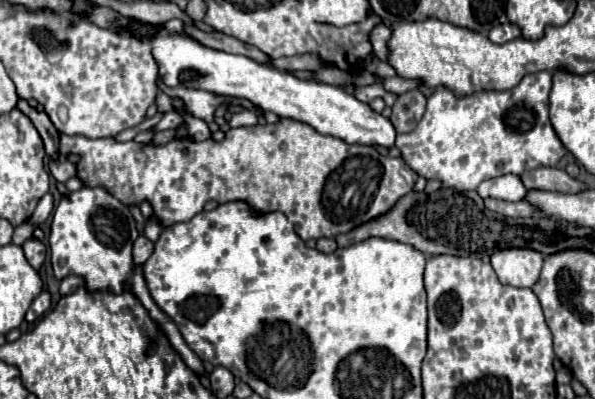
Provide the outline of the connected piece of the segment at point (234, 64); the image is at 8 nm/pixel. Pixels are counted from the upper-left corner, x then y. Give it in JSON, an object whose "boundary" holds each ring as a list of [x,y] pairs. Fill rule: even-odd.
{"boundary":[[[169,19],[165,23],[153,25],[153,33],[139,33],[141,21],[133,21],[129,27],[119,27],[119,35],[133,35],[141,41],[147,41],[151,45],[151,53],[159,65],[159,75],[169,87],[189,87],[199,91],[209,91],[215,95],[227,95],[237,99],[249,99],[253,105],[261,107],[263,111],[273,111],[279,117],[295,119],[301,123],[311,125],[323,135],[331,135],[337,139],[343,139],[345,143],[359,143],[359,145],[381,145],[381,147],[393,147],[395,143],[395,129],[389,119],[385,119],[381,113],[375,113],[367,103],[361,103],[355,99],[353,93],[349,93],[343,87],[327,85],[321,81],[303,81],[297,79],[291,73],[261,65],[249,57],[231,55],[219,49],[211,49],[201,45],[197,39],[185,33],[185,23],[181,19]],[[183,71],[195,71],[195,79],[181,79]]]}

